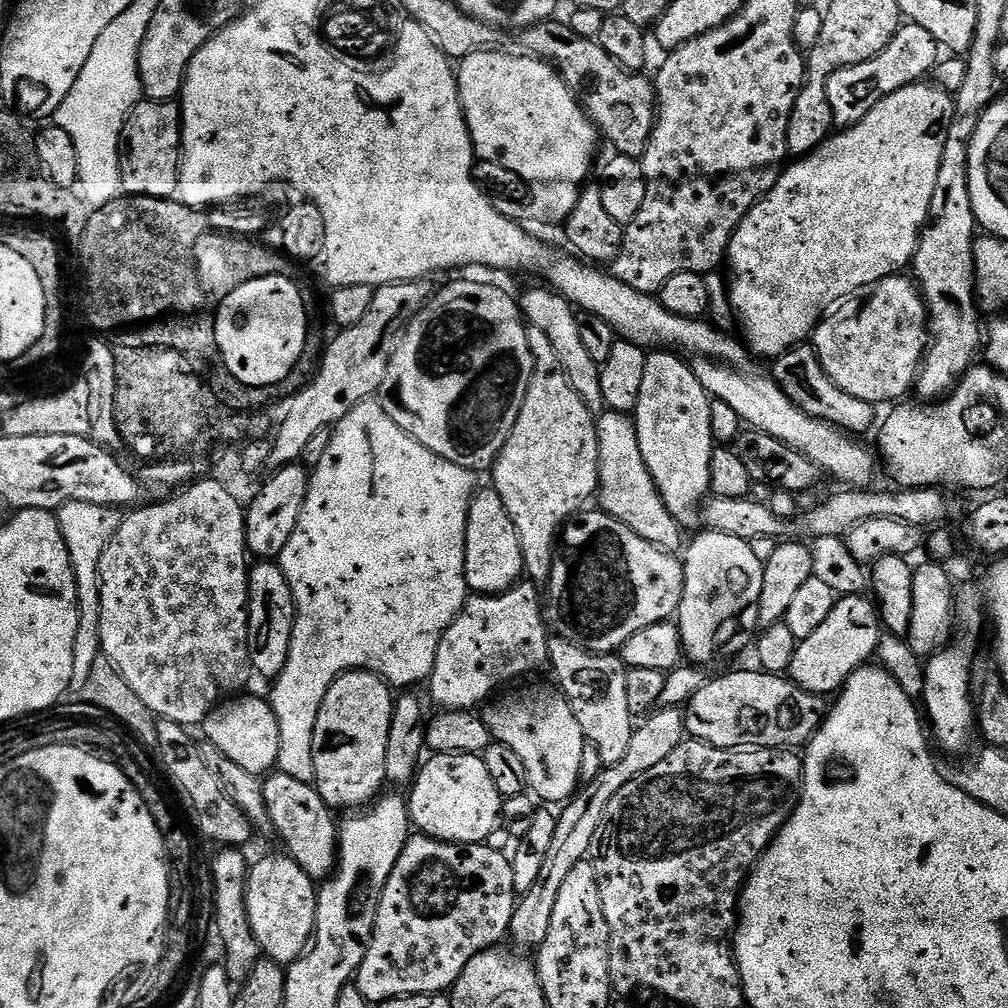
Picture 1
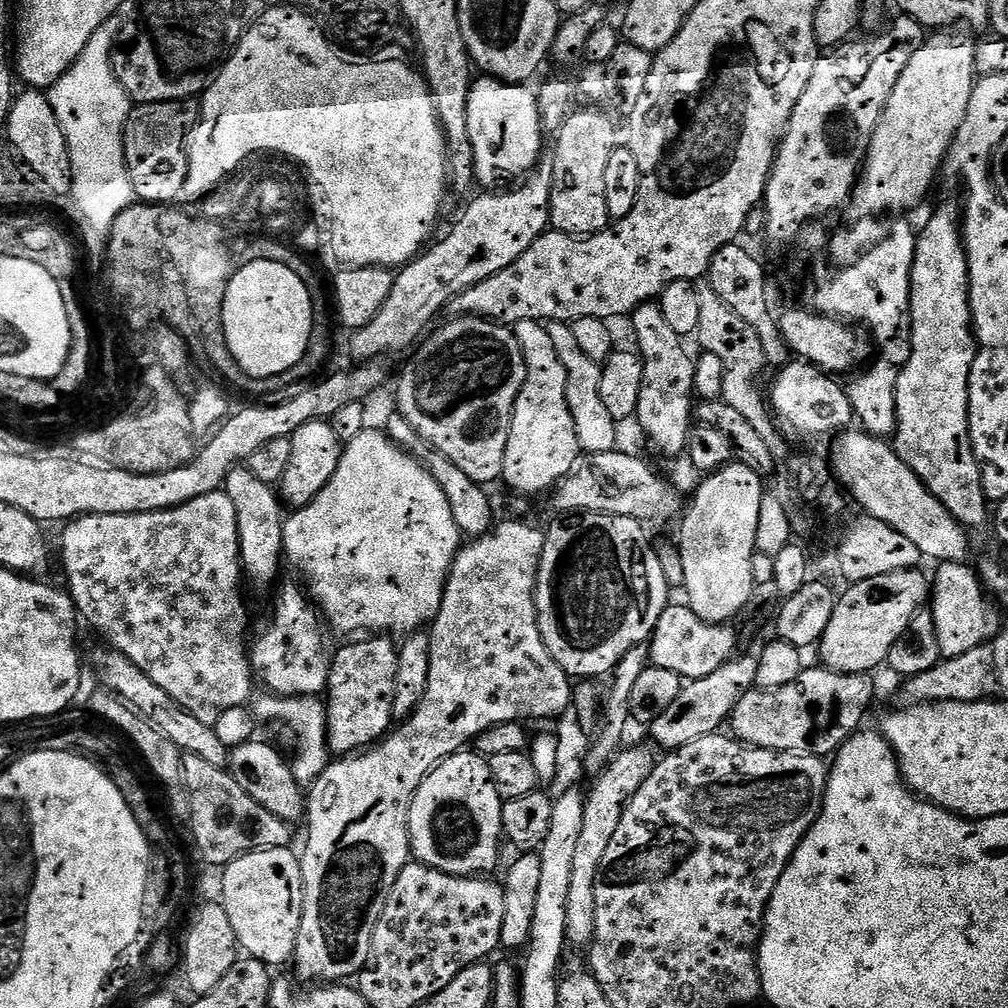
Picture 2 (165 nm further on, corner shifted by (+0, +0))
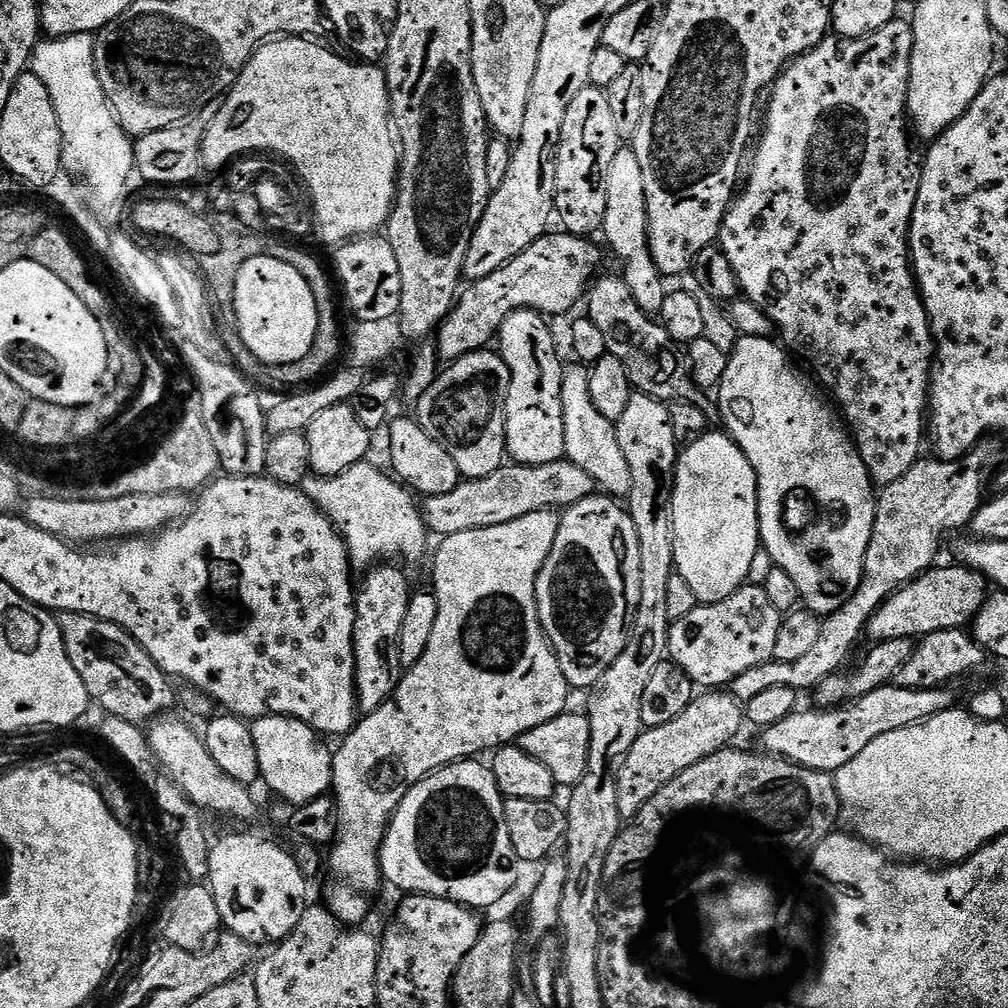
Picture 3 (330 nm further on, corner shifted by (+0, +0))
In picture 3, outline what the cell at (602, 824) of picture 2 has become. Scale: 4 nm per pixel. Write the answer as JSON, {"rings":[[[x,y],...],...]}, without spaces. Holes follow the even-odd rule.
{"rings":[[[708,690],[697,695],[670,722],[663,726],[644,728],[640,736],[630,746],[626,758],[620,764],[616,789],[618,790],[618,814],[621,821],[630,822],[682,770],[690,770],[690,766],[698,766],[702,758],[710,758],[710,754],[718,754],[718,750],[729,747],[732,740],[743,728],[746,728],[746,708],[740,699],[728,690]]]}

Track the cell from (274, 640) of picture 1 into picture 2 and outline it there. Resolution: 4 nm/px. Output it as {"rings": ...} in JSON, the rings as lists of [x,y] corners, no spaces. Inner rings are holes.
{"rings":[[[234,466],[224,480],[222,491],[228,495],[230,502],[234,502],[234,514],[238,514],[240,567],[247,583],[249,580],[256,588],[268,588],[272,583],[275,585],[281,579],[280,560],[282,564],[286,519],[286,510],[277,489],[266,482],[258,482],[248,467]]]}

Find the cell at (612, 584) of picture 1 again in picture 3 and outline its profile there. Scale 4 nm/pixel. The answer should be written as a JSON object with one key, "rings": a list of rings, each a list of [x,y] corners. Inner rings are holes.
{"rings":[[[593,494],[563,509],[554,546],[538,574],[538,618],[558,658],[558,666],[562,666],[562,674],[569,688],[590,690],[598,678],[610,670],[626,646],[634,614],[638,610],[642,594],[642,557],[638,554],[638,530],[634,530],[634,522],[628,517],[627,511],[616,504],[619,503],[607,494]]]}

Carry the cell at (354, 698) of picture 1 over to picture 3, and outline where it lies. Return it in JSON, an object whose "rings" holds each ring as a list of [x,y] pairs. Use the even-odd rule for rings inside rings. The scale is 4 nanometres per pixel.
{"rings":[[[384,562],[379,566],[373,567],[368,577],[364,580],[364,585],[359,585],[356,592],[356,621],[354,622],[354,662],[356,663],[356,703],[361,713],[367,714],[378,710],[378,706],[382,706],[382,702],[386,702],[392,696],[392,692],[400,684],[402,669],[399,662],[399,635],[402,631],[402,622],[405,621],[406,610],[410,607],[412,595],[414,593],[414,586],[408,581],[408,576],[400,568],[395,568],[395,563]]]}

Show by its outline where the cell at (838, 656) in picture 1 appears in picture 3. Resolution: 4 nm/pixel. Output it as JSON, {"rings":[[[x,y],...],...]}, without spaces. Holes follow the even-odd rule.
{"rings":[[[933,566],[917,580],[911,580],[884,601],[868,620],[866,636],[869,641],[879,642],[890,638],[919,638],[938,630],[964,628],[971,625],[990,595],[989,581],[979,572],[967,566],[940,568]]]}

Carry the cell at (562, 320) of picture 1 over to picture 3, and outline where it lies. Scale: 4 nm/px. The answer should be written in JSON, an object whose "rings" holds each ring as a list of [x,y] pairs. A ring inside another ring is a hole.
{"rings":[[[584,366],[565,367],[562,378],[562,418],[566,426],[565,457],[574,466],[586,470],[594,478],[597,489],[613,498],[627,498],[630,494],[630,466],[622,446],[618,446],[616,425],[602,418],[590,398],[590,378]]]}

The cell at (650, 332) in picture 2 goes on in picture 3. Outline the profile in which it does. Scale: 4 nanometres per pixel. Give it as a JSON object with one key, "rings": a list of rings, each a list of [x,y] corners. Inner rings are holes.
{"rings":[[[622,146],[618,154],[614,154],[614,162],[610,165],[610,174],[606,178],[606,218],[602,236],[608,239],[610,247],[616,251],[618,259],[624,263],[622,275],[626,286],[630,286],[630,294],[638,301],[638,306],[649,314],[659,314],[666,295],[665,277],[661,276],[658,266],[654,262],[652,252],[648,249],[648,207],[646,206],[646,186],[642,179],[642,165],[638,162],[638,154],[630,146]]]}

